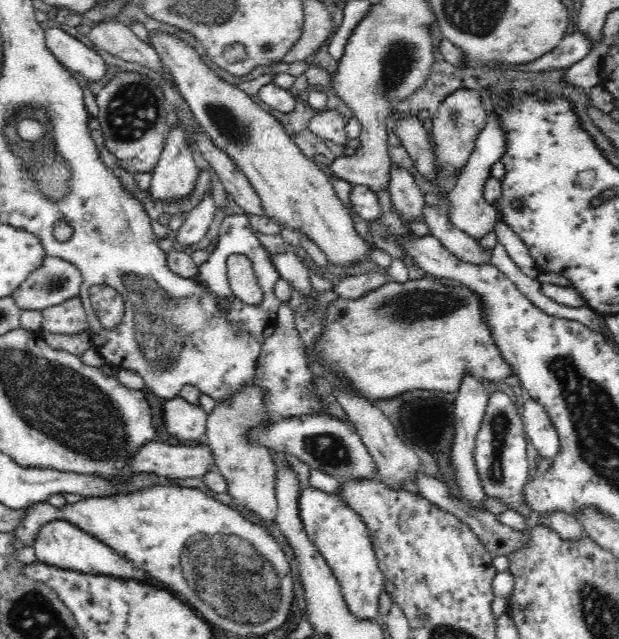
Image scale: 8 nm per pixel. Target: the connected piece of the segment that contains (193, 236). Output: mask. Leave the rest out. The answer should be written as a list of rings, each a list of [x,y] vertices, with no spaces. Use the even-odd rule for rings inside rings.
[[[206,192],[202,201],[197,206],[188,210],[184,224],[180,226],[180,229],[173,233],[172,236],[175,238],[176,244],[187,247],[200,243],[213,222],[216,208],[212,196],[209,196]]]

